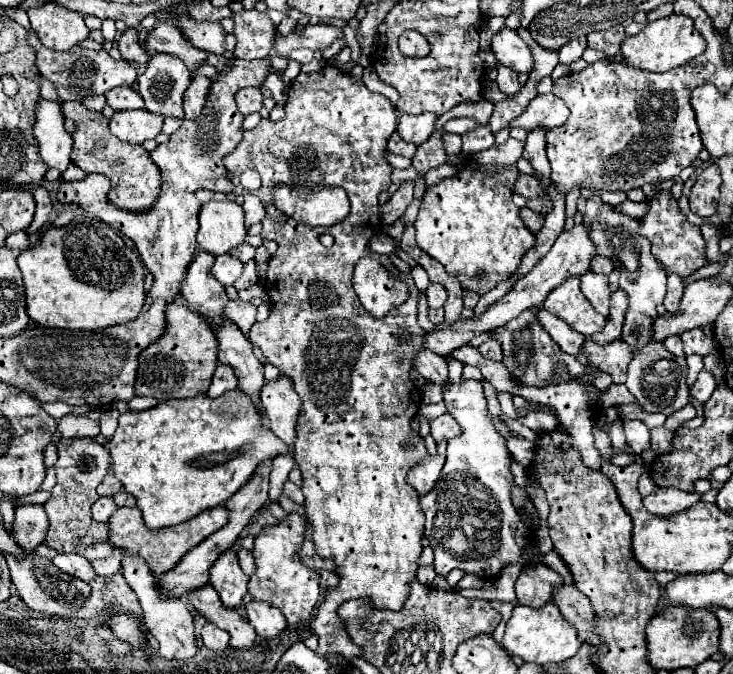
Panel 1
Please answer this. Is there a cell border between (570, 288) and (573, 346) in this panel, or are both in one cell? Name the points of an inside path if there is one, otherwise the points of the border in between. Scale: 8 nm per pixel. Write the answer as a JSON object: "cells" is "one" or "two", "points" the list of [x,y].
{"cells":"two","points":[[541,307],[549,311],[551,315],[562,319],[572,330],[587,337]]}

